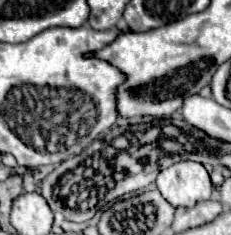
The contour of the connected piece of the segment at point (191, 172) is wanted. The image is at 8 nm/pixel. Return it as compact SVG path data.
M180 161L180 163L174 163L174 165L166 167L166 169L162 169L158 173L156 185L158 185L162 197L170 205L174 205L174 207L194 207L200 201L212 199L212 181L210 181L210 175L208 175L206 167L202 163L196 163L196 161Z

